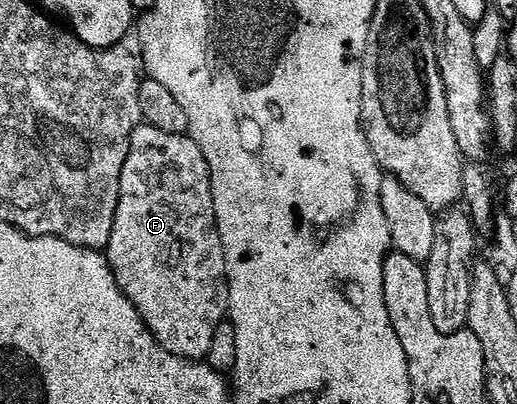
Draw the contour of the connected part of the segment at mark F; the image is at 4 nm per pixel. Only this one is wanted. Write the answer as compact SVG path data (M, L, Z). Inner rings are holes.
M145 122L134 130L134 134L130 138L130 154L126 158L126 166L122 166L118 210L114 214L114 230L110 234L106 255L118 286L124 291L126 298L130 298L130 302L134 302L138 314L144 319L157 342L166 350L170 350L170 354L183 360L207 361L210 346L214 343L214 334L218 334L218 326L222 326L228 320L228 263L214 214L212 172L208 168L202 150L192 141L191 136L170 134Z

